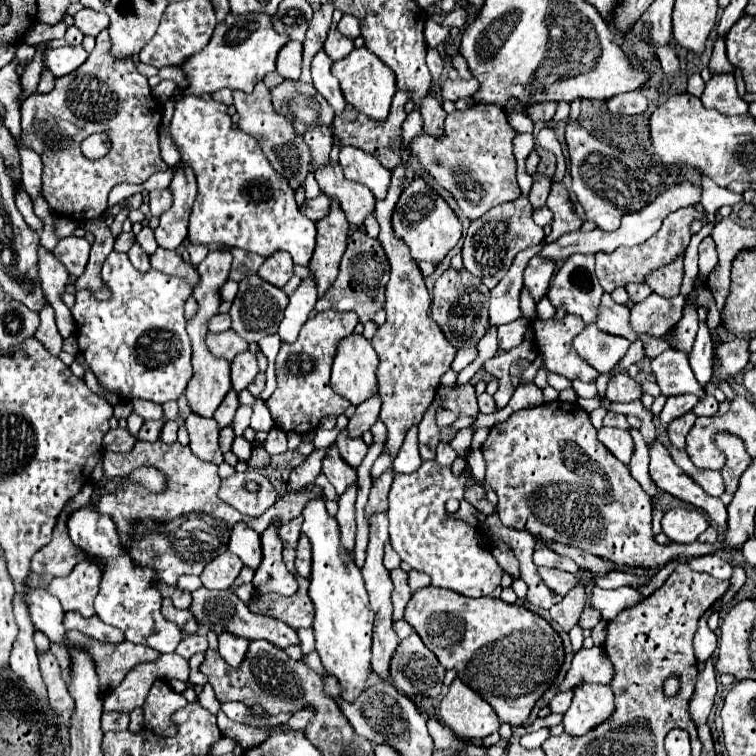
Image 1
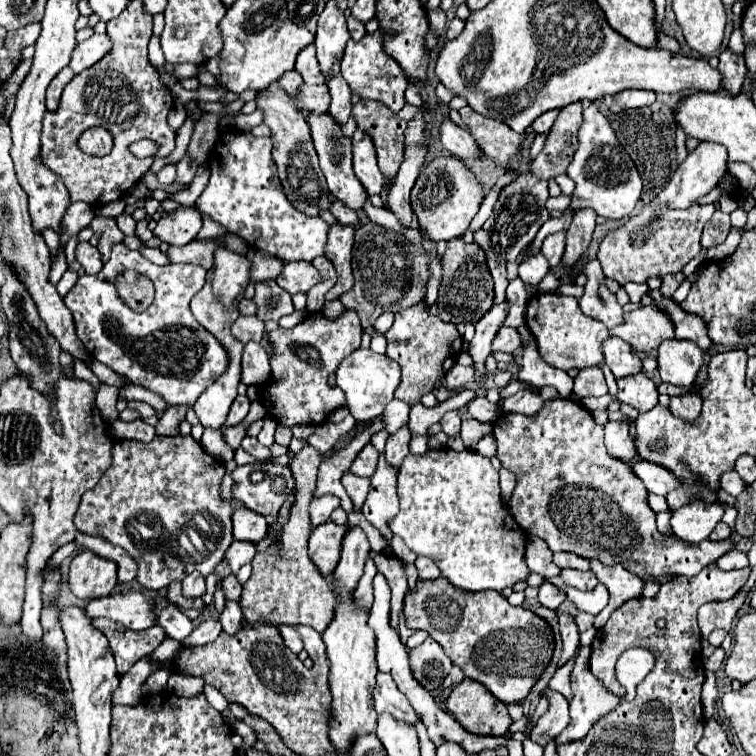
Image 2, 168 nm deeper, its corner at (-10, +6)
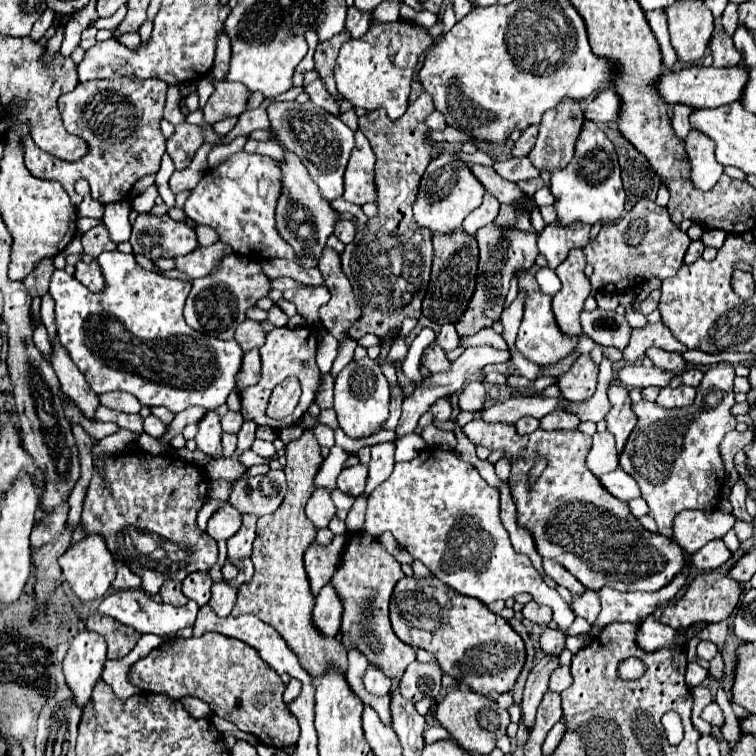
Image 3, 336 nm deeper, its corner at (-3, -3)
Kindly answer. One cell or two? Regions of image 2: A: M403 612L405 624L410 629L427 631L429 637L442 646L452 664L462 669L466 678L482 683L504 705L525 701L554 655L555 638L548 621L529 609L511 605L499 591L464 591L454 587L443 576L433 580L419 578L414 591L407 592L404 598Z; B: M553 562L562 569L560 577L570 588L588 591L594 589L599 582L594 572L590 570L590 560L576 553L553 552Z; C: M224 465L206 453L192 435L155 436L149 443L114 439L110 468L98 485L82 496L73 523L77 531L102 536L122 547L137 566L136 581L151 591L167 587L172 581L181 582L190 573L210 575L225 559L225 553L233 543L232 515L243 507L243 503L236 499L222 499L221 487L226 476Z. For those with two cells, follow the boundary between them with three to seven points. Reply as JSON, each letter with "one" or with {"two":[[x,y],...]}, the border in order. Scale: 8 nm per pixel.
{"A":"one","B":{"two":[[562,569],[570,567],[589,570]]},"C":"one"}

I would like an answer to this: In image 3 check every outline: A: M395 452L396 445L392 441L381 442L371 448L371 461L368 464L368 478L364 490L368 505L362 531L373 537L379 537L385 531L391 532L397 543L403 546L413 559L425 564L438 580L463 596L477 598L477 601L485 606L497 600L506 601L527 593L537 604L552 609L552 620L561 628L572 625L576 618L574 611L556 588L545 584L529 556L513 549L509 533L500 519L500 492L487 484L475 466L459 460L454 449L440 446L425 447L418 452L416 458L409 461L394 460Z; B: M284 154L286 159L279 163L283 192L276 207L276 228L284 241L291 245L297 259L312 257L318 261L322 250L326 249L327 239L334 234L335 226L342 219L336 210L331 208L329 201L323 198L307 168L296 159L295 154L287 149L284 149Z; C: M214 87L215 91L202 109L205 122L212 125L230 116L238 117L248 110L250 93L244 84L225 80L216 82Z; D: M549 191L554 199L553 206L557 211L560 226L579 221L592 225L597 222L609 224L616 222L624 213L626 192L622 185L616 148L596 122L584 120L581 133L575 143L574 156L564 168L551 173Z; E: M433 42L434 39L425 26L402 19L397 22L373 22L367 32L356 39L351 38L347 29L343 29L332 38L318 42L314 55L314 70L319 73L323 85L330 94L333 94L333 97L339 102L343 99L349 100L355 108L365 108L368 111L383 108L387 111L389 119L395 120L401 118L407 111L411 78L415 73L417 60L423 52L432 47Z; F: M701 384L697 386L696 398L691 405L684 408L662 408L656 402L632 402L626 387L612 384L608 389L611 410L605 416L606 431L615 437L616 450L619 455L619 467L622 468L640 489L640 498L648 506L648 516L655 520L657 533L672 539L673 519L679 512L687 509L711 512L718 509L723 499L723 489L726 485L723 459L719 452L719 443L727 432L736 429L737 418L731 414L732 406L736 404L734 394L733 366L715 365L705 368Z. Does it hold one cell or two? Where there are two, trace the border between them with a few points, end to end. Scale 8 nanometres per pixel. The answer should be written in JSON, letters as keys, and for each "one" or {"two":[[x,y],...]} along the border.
{"A":{"two":[[395,460],[390,474],[368,497]]},"B":"one","C":"one","D":"one","E":{"two":[[350,39],[338,49],[333,67],[333,81],[336,90],[344,98]]},"F":{"two":[[632,402],[630,408],[636,423],[619,455]]}}

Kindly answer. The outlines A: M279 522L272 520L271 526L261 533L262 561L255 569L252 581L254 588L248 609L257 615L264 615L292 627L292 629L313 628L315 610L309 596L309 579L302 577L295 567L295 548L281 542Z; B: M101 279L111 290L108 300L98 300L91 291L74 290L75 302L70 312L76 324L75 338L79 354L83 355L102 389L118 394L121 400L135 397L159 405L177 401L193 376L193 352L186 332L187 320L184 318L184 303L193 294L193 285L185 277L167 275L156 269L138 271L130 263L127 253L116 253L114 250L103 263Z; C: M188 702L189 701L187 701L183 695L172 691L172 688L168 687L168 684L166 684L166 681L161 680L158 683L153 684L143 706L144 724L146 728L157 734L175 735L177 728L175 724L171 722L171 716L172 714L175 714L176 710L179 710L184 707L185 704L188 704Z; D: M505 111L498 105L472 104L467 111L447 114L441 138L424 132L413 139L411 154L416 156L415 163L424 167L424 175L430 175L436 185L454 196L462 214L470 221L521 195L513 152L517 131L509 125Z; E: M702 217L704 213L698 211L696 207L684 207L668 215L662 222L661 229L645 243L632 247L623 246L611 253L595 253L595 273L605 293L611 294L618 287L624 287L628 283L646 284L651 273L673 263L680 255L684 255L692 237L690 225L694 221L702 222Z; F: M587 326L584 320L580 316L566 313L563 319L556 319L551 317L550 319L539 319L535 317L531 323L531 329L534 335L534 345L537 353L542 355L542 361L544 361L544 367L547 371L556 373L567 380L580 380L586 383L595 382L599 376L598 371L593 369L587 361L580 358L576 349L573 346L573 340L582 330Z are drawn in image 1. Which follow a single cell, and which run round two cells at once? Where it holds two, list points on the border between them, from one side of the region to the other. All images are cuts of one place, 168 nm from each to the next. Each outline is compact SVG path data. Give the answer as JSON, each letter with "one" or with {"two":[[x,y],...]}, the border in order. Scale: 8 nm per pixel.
{"A":{"two":[[285,546],[281,551],[282,559],[297,582],[295,592],[284,596],[254,589]]},"B":"one","C":"one","D":"one","E":"one","F":"one"}

